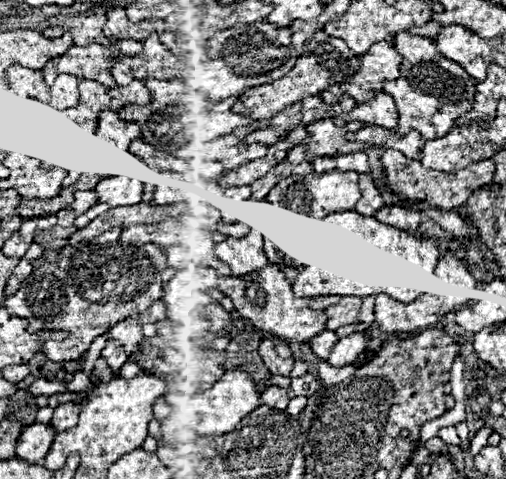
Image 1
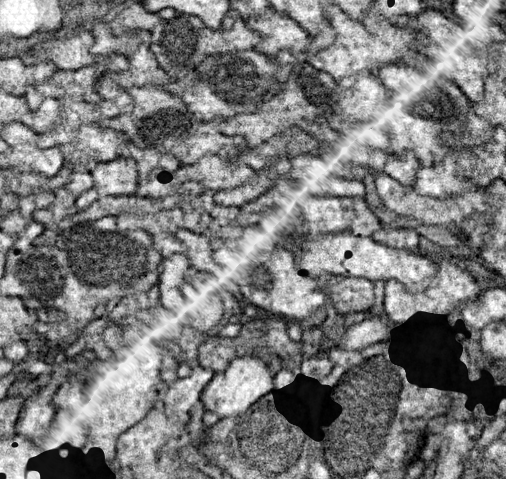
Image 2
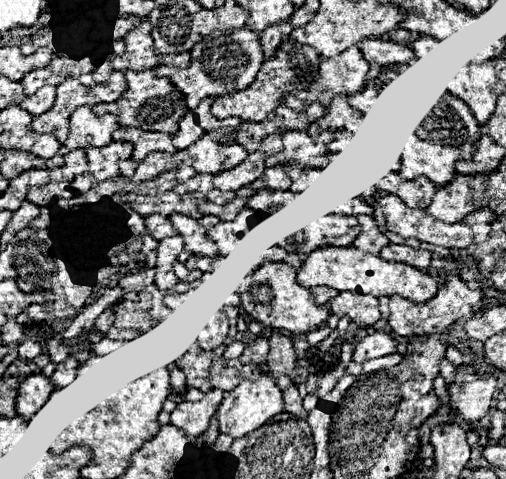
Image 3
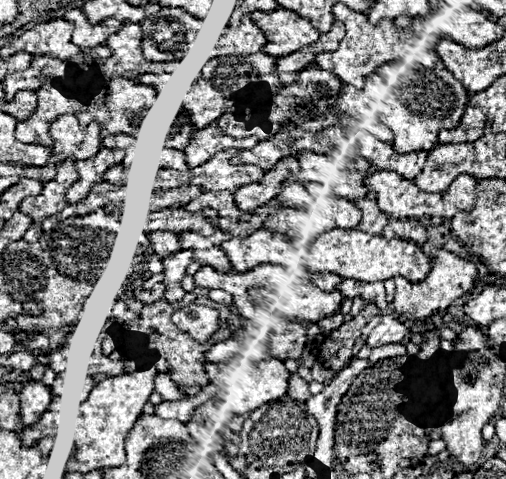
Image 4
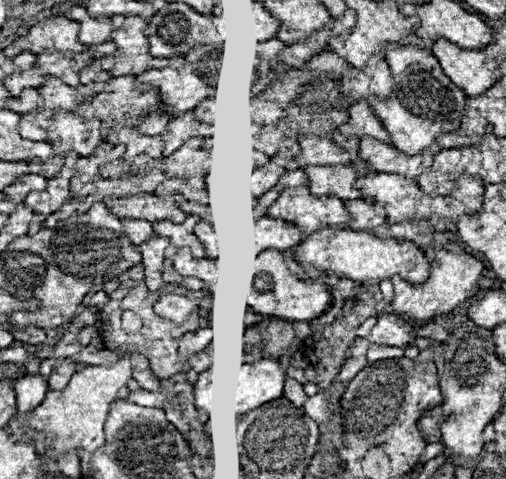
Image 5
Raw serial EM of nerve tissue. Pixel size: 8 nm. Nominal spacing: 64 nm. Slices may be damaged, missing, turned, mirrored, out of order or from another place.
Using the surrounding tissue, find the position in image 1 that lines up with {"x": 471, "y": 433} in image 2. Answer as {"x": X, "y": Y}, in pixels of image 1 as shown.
{"x": 464, "y": 435}

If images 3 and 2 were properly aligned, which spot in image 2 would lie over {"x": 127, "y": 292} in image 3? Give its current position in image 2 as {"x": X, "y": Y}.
{"x": 131, "y": 308}

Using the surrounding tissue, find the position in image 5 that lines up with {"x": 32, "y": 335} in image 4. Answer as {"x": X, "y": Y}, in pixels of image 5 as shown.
{"x": 30, "y": 332}

